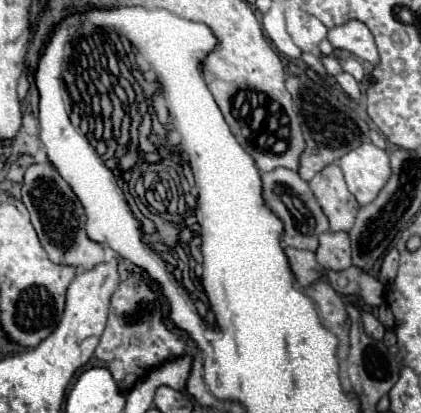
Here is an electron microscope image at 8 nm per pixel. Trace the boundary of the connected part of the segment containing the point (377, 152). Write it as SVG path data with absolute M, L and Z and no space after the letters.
M363 143L343 155L339 159L339 167L345 175L349 191L355 195L359 205L371 203L391 175L387 151L373 143Z

